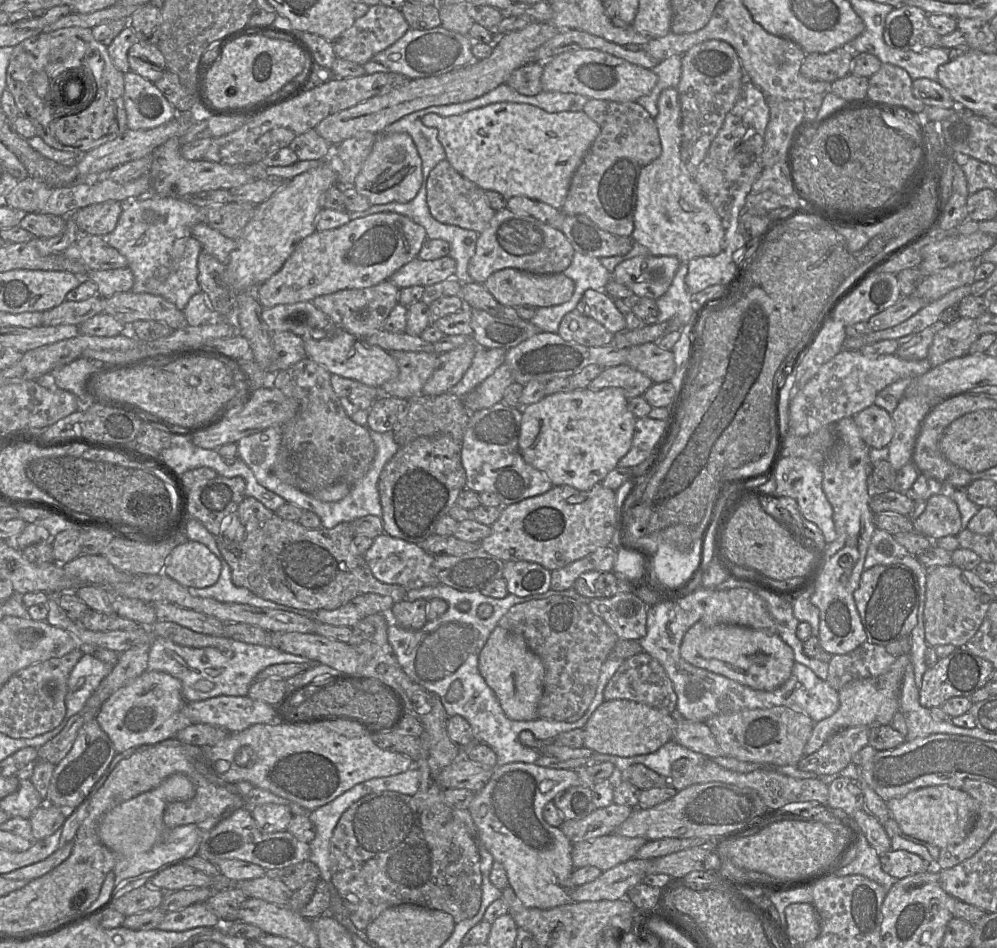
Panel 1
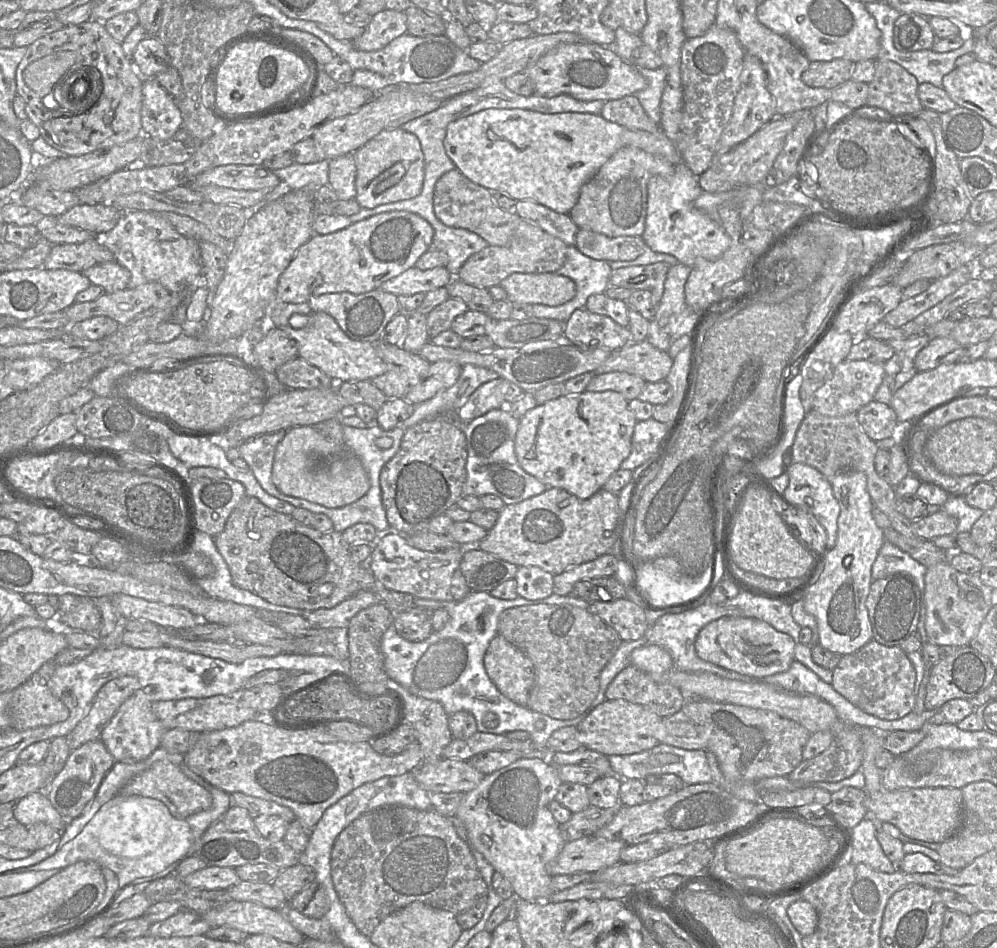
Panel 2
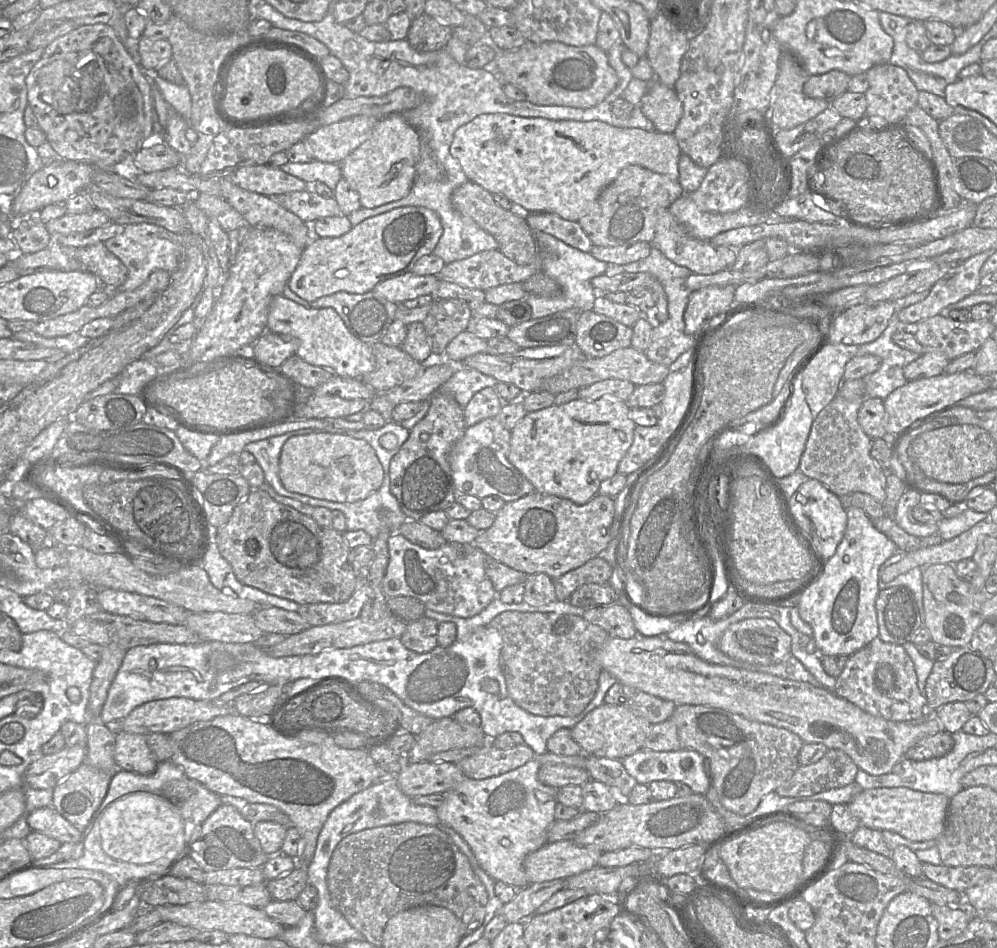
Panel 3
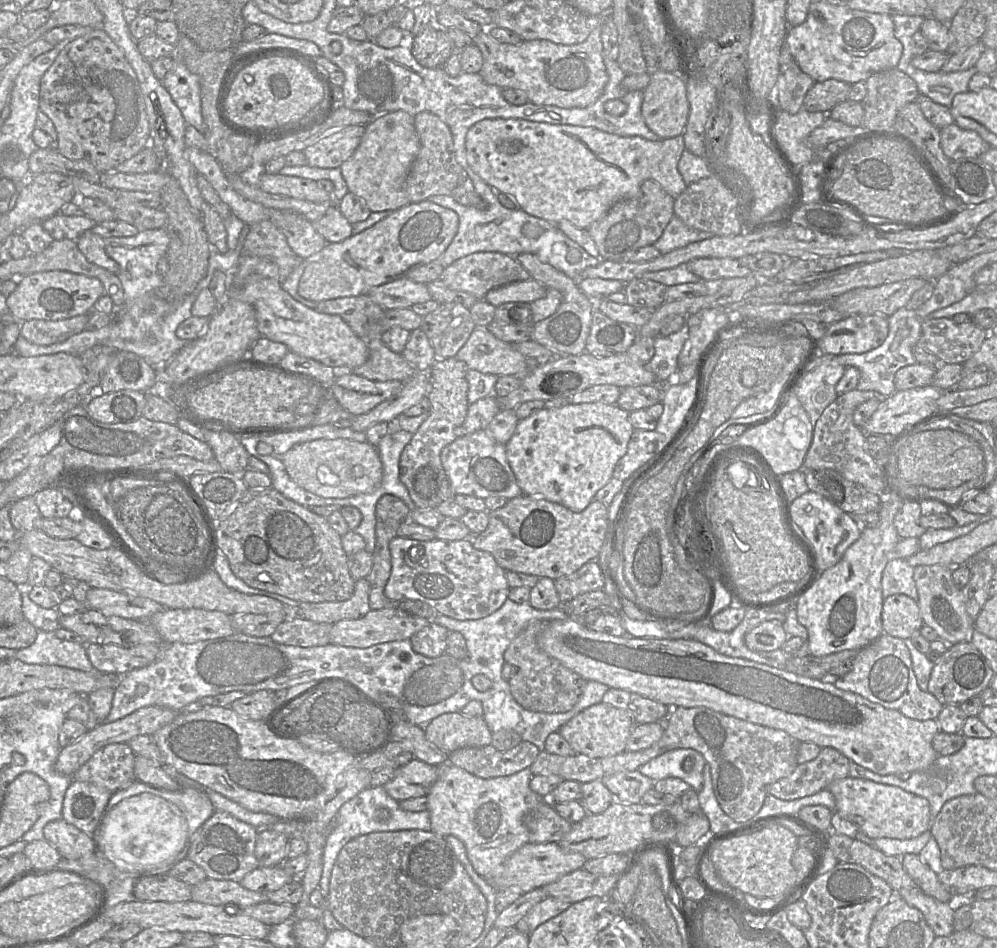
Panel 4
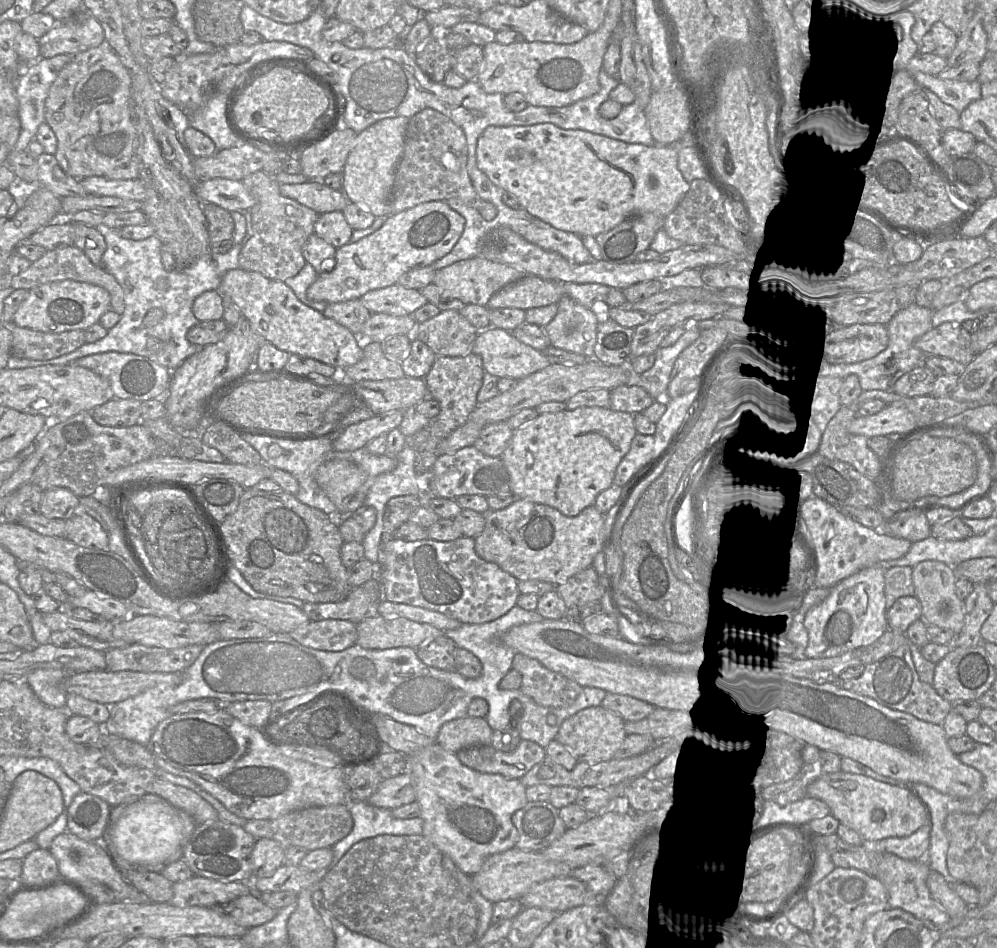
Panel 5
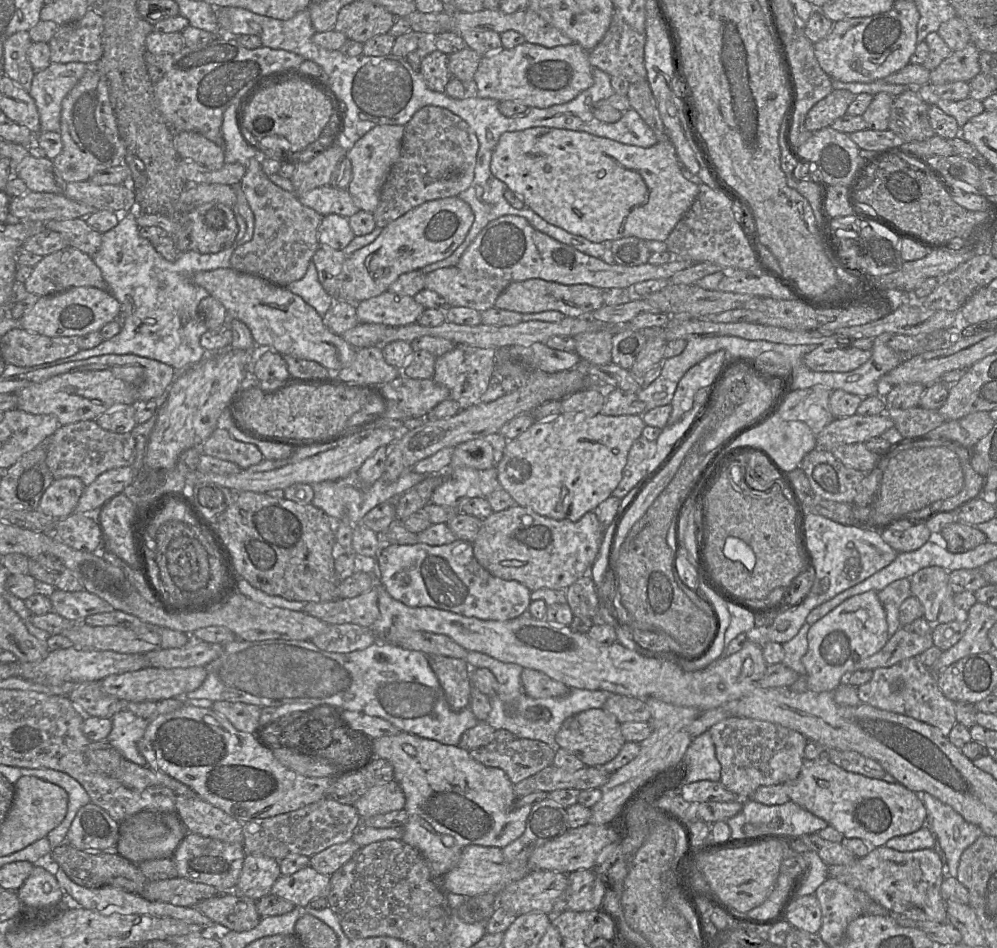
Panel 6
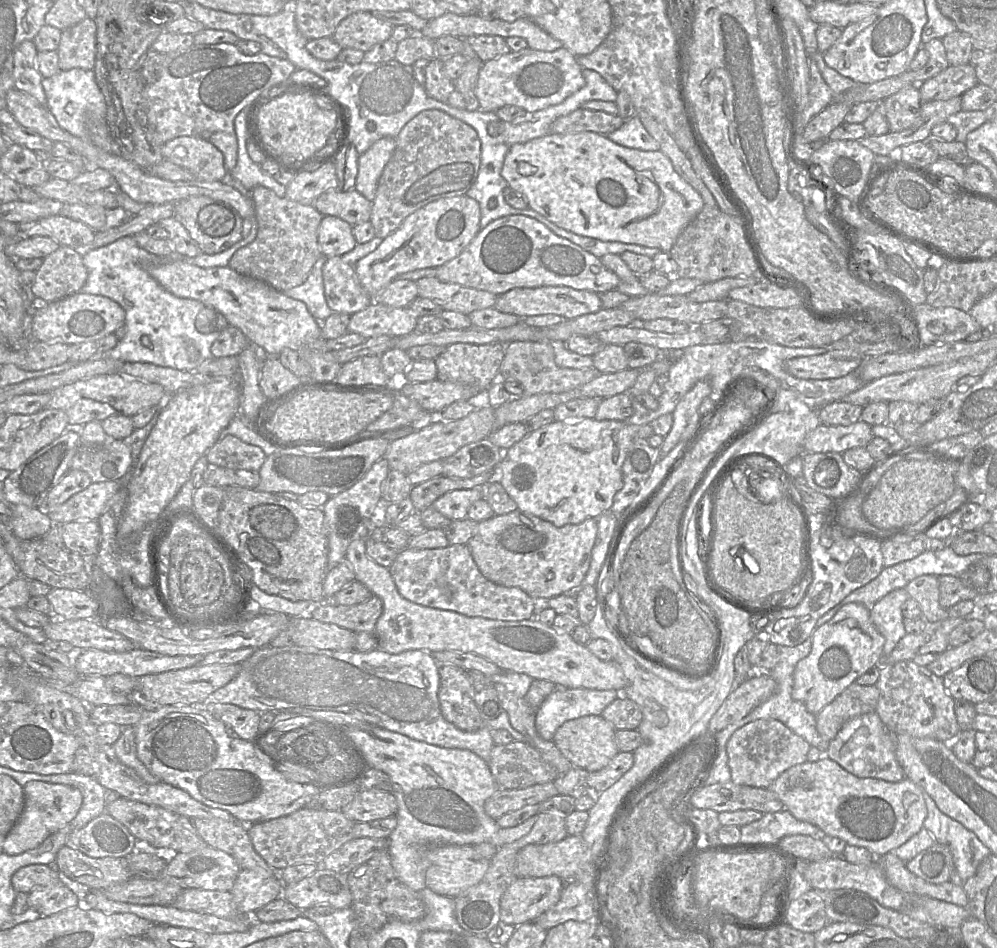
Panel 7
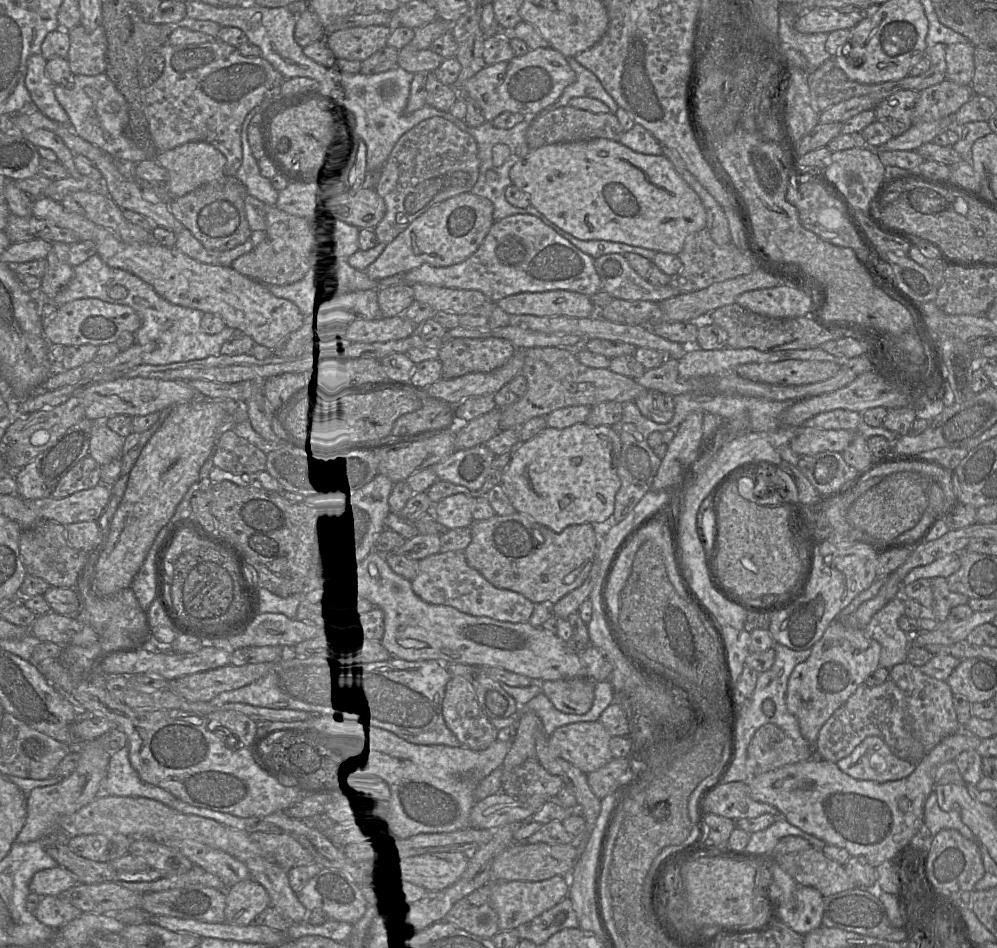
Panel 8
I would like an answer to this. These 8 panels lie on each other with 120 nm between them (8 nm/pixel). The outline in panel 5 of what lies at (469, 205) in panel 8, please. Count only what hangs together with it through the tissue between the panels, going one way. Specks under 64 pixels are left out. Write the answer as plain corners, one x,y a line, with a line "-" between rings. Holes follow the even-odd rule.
441,200
424,202
386,217
384,224
372,234
336,249
334,268
330,272
319,274
307,289
306,295
310,300
327,304
345,302
360,299
371,290
398,283
399,278
408,271
429,266
448,254
459,240
465,225
464,217

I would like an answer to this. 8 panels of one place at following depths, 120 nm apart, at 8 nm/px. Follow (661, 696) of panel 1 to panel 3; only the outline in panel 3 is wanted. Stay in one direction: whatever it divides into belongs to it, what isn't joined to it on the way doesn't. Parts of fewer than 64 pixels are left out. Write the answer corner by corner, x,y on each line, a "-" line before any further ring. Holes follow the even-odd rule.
619,681
609,688
604,701
608,704
626,706
651,724
669,719
677,707
673,701
653,696

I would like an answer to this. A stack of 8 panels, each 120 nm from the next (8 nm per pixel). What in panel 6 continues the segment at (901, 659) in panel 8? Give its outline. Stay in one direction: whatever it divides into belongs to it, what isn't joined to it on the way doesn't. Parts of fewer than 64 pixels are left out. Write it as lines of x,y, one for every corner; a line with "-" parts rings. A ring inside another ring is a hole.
908,578
896,580
878,592
878,598
886,613
889,638
902,627
899,621
899,607
911,595

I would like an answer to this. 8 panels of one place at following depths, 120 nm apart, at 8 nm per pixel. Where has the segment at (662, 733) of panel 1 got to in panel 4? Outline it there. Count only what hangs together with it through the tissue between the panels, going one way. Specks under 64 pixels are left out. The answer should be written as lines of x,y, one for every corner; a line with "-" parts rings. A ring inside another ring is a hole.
600,702
575,715
560,728
559,733
576,753
602,758
626,751
627,740
635,725
635,721
625,710

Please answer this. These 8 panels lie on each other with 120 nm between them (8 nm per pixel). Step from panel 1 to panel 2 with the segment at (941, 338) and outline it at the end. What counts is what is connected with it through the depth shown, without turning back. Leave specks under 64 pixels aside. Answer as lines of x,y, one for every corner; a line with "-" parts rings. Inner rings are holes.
931,338
928,344
915,358
917,372
928,371
942,364
952,364
960,361
964,355
962,345
949,338

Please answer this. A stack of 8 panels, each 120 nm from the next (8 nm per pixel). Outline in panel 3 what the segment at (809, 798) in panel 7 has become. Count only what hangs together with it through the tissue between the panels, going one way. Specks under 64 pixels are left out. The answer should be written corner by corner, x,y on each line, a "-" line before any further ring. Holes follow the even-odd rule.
906,787
863,790
849,803
848,808
862,826
892,831
913,841
936,840
945,828
950,799
944,794
927,793

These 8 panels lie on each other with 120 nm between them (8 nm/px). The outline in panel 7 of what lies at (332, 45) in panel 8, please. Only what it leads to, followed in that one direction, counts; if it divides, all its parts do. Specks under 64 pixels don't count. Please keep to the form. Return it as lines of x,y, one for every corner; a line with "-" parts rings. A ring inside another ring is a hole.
370,11
355,12
343,19
332,38
342,49
369,51
391,38
394,25
377,18

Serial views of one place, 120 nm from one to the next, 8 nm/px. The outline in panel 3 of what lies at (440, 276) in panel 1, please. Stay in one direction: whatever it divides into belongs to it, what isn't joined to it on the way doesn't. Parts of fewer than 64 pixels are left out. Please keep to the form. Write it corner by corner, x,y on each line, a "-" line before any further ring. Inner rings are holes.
413,271
382,281
373,291
390,302
402,305
420,296
433,296
440,281
438,275
416,275

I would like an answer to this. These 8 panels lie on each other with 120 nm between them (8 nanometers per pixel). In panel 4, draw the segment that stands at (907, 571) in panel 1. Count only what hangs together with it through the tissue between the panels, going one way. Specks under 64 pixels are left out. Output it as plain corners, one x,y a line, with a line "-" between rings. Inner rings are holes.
904,594
885,598
881,617
883,633
903,640
911,638
924,624
918,603

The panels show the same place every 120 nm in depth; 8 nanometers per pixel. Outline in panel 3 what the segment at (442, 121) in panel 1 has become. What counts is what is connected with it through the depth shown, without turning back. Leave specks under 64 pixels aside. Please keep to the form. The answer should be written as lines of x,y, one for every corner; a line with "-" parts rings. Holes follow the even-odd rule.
655,77
652,81
646,82
649,83
649,90
642,97
641,111
643,115
654,124
656,131
649,132
640,128
614,127
607,123
596,120
587,122
573,120
553,121
544,118
528,118
508,114
483,114
479,115
469,123
459,127
456,130
450,146
450,153
459,161
468,180
480,185
483,189
487,190
491,194
499,193
505,195
521,212
551,213
556,214
565,220
578,222
580,218
589,212
602,190
617,178
622,169
629,165
638,165
655,173
666,175
673,180
679,180
679,159
682,152
673,133
683,115
682,102
678,98
674,88
667,87

